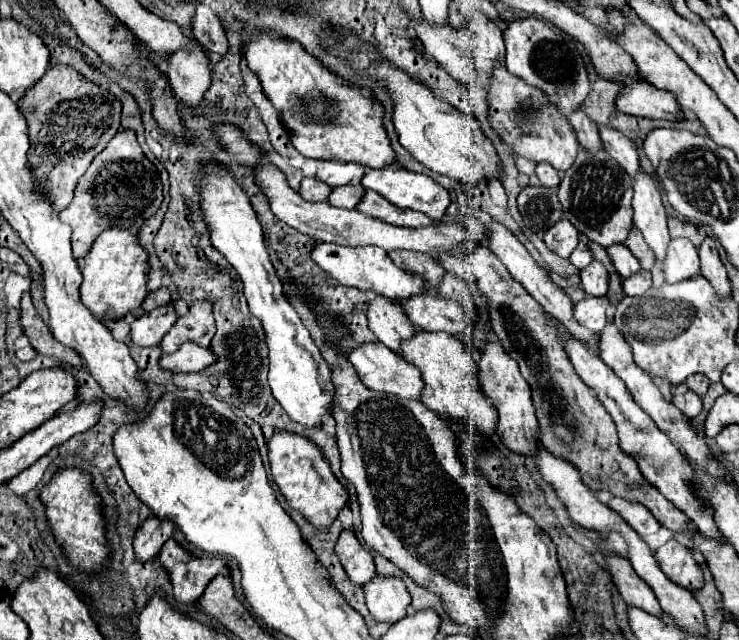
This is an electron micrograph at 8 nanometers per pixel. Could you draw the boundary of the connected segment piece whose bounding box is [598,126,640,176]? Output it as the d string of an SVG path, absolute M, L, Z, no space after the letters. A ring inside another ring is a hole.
M598 126L600 138L604 144L604 150L630 174L636 176L640 170L638 162L638 152L636 152L636 142L626 138L622 132L616 132L616 128L608 126Z

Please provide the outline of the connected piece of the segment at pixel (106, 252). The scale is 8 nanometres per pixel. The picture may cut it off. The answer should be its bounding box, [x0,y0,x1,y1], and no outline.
[80,228,148,322]

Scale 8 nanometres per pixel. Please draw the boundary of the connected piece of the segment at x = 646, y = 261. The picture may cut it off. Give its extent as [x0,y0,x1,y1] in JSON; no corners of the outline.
[626,228,656,270]

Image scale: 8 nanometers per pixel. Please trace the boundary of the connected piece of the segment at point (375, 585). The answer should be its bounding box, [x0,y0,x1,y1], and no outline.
[362,574,410,622]

